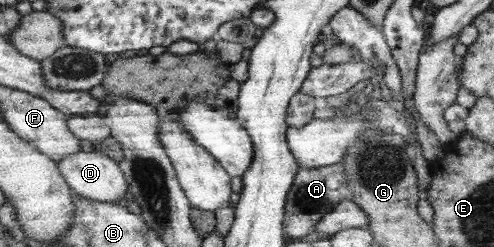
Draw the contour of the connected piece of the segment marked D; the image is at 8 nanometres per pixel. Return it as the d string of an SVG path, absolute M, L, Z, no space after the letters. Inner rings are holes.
M100 150L80 151L78 154L63 158L59 162L59 169L77 195L94 201L118 202L120 198L126 196L126 192L130 189L127 175L120 163Z

